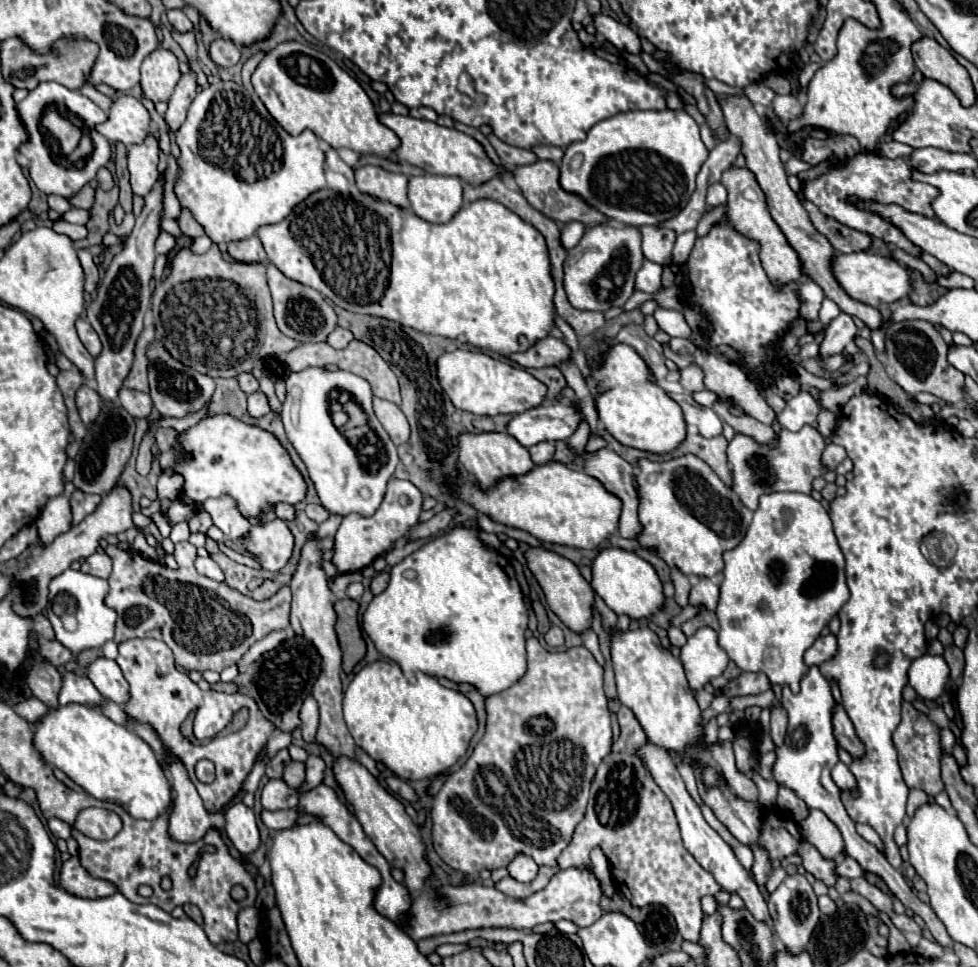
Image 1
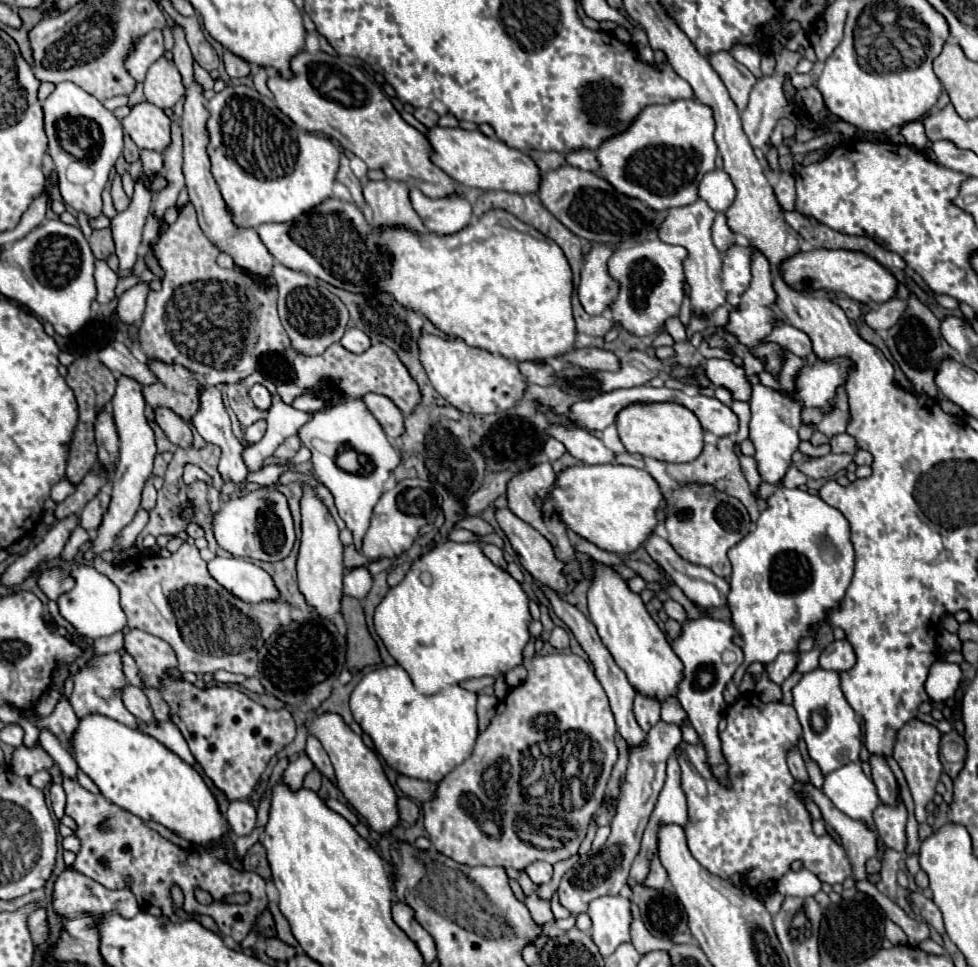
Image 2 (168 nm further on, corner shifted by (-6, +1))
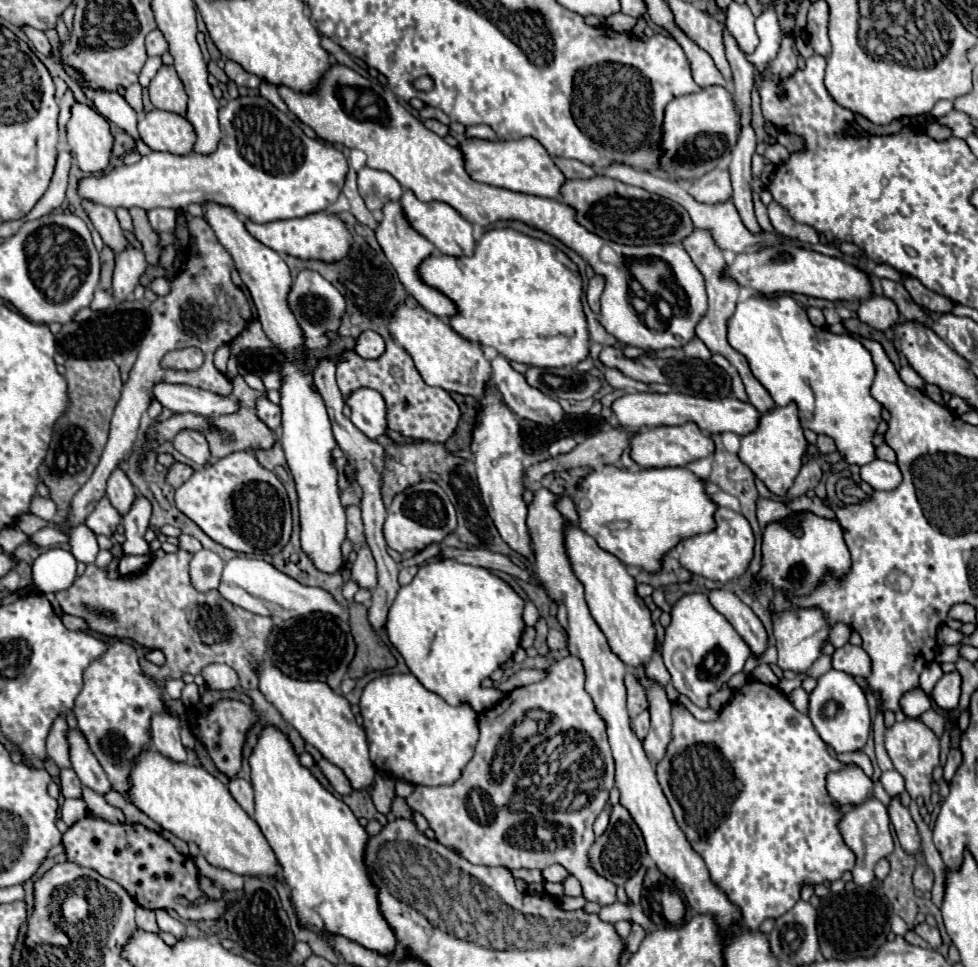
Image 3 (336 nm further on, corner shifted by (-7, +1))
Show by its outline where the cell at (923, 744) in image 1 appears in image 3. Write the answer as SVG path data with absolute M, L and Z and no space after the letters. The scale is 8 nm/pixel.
M904 720L896 722L892 728L886 730L884 736L888 756L894 764L894 768L904 776L908 794L916 800L922 796L924 800L930 800L930 782L932 782L932 770L940 764L940 744L938 736L920 720Z

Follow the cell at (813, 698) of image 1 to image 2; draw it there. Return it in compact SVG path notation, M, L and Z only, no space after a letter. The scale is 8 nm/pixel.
M817 668L807 672L795 686L793 686L793 706L797 710L799 722L803 726L803 738L809 750L809 756L821 766L823 774L841 768L843 764L857 762L859 752L863 746L861 740L861 724L857 720L855 710L843 696L839 672Z

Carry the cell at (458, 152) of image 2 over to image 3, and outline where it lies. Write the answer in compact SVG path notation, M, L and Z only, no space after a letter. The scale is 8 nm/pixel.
M462 138L458 148L462 152L464 168L466 168L468 176L476 182L506 188L512 192L552 198L552 200L556 200L560 196L560 186L566 178L556 168L556 164L548 156L548 152L534 138L520 138L520 140Z

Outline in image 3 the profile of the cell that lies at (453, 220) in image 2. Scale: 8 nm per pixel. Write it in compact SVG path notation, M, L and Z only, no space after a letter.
M406 190L400 198L400 204L404 208L404 214L408 216L408 222L424 236L428 238L442 254L448 256L470 256L474 250L474 236L472 236L472 224L460 216L452 206L444 202L422 202L416 198L414 192Z

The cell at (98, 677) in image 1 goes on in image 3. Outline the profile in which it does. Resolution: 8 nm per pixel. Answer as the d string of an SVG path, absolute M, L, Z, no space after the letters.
M160 712L160 714L152 716L152 724L150 726L152 726L150 728L152 746L160 754L164 754L164 756L168 756L168 758L172 758L176 762L188 760L188 752L186 752L186 748L180 742L182 724L180 724L178 716L172 716L168 712Z

